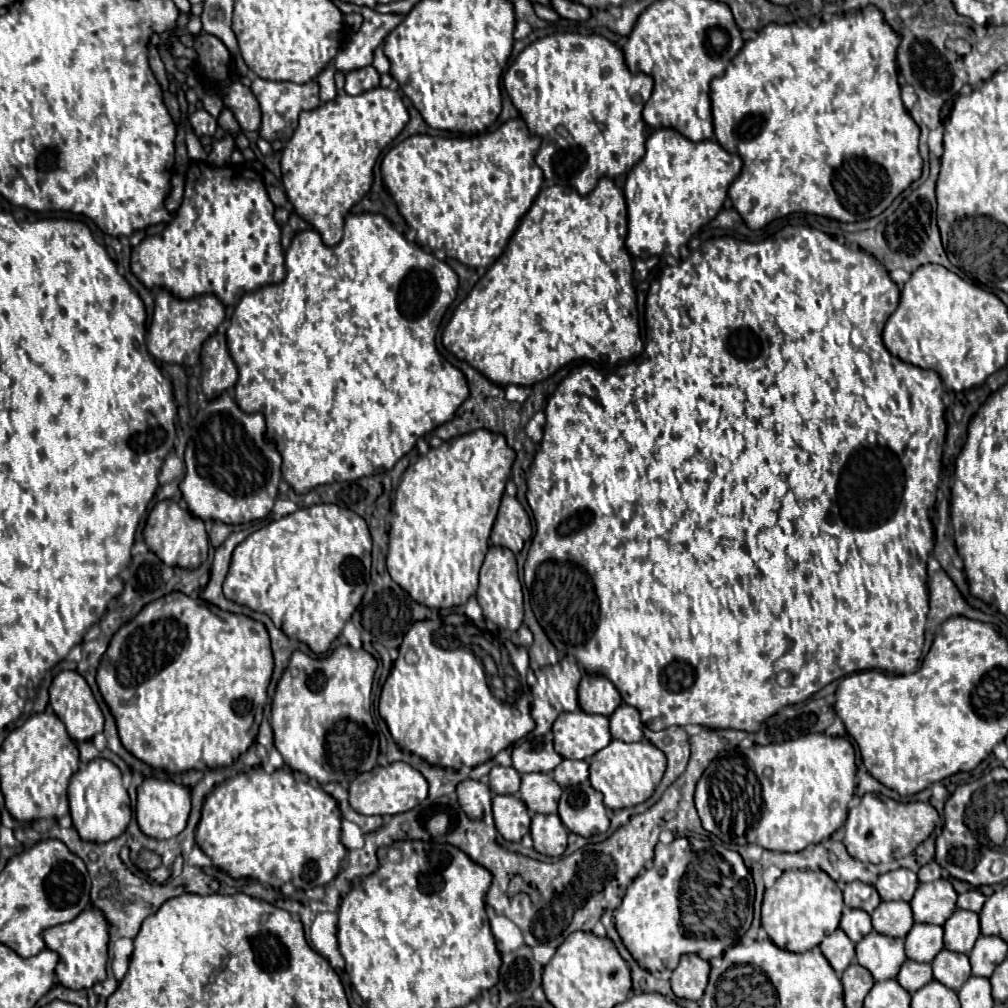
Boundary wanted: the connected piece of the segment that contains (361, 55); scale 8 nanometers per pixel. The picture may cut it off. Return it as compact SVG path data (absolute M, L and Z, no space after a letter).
M358 8L364 16L364 22L356 34L338 50L336 54L336 68L344 74L354 68L364 68L372 64L374 50L384 42L388 32L398 26L402 20L400 14L378 14L370 8Z

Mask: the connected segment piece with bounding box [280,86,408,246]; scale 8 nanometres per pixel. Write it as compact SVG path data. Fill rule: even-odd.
M374 88L358 96L338 94L334 100L320 104L314 110L302 112L294 136L282 150L282 184L294 212L310 222L322 236L326 246L336 246L342 240L344 216L354 204L358 204L372 186L372 168L380 152L404 130L408 122L408 110L398 92L390 88Z

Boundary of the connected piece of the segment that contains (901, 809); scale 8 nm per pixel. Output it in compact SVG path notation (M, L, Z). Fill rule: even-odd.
M866 794L850 808L844 824L844 846L852 858L860 862L890 862L908 856L920 842L924 842L938 824L938 812L928 802L896 802L892 798L876 798Z

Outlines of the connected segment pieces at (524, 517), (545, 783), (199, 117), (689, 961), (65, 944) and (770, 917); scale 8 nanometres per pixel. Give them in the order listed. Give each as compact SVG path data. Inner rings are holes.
M504 496L492 528L492 544L506 546L517 554L532 535L533 523L522 504L512 496Z
M524 774L520 786L520 800L526 808L536 814L556 814L560 800L560 786L554 782L552 774Z
M196 110L194 114L190 114L190 126L196 136L212 136L218 124L206 110Z
M686 954L680 958L680 964L672 972L670 978L672 992L678 998L698 1002L708 984L708 974L710 974L710 964L706 960L702 960L696 954Z
M98 908L82 912L78 918L66 924L58 924L44 932L46 948L54 950L60 956L56 966L56 976L62 986L70 990L92 988L94 984L106 980L106 962L108 962L108 932L106 918Z
M786 870L762 900L762 928L770 940L788 952L806 952L816 948L824 936L832 934L842 916L842 892L836 882L822 872Z

